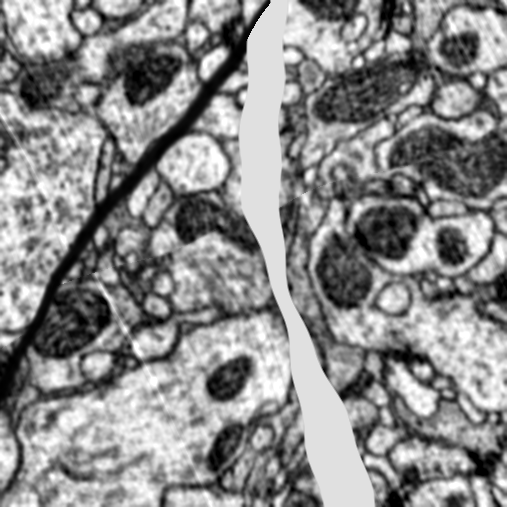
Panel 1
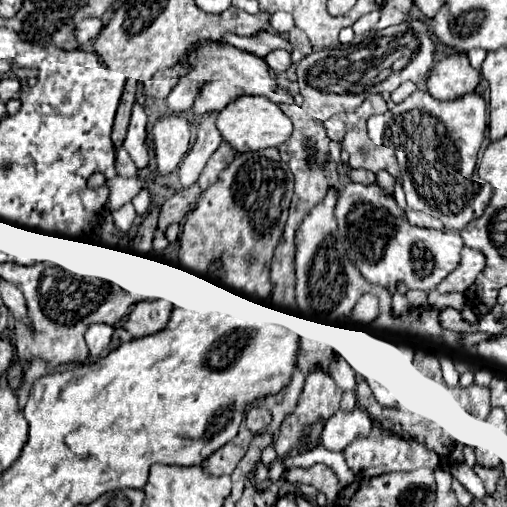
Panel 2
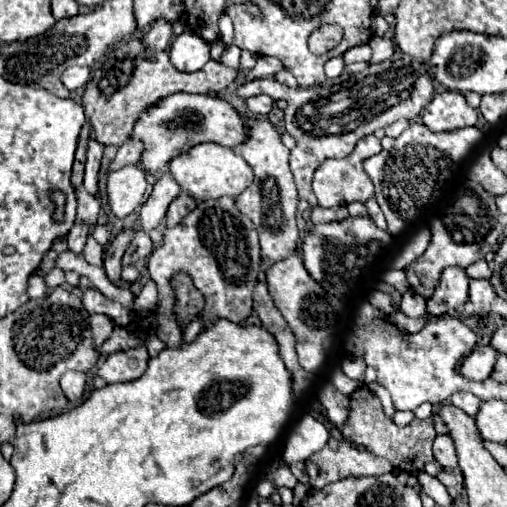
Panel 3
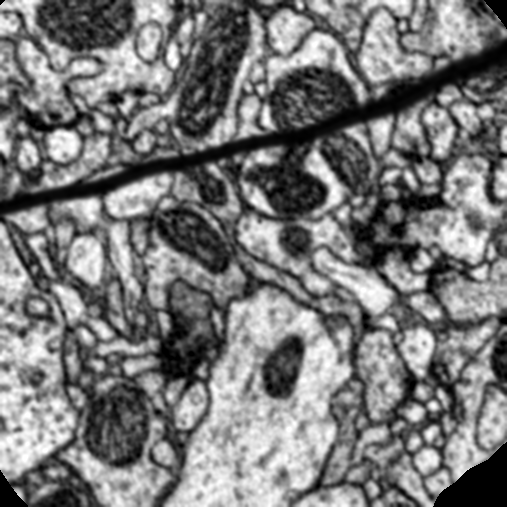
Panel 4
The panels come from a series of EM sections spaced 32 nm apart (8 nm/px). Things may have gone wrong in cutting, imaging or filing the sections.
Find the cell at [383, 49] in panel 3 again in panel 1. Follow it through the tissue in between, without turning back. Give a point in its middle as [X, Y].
[403, 23]

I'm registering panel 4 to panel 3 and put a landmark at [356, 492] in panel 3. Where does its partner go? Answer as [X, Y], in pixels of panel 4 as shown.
[487, 361]

